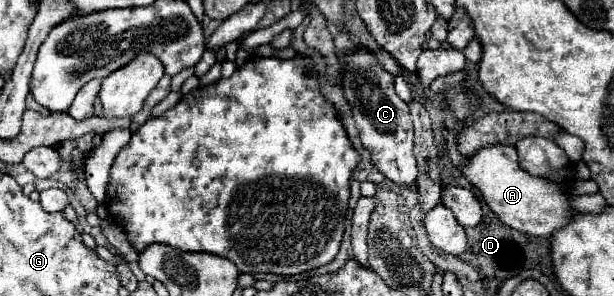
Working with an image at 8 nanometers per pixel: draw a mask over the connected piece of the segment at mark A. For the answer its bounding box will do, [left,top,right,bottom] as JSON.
[462,145,574,237]

